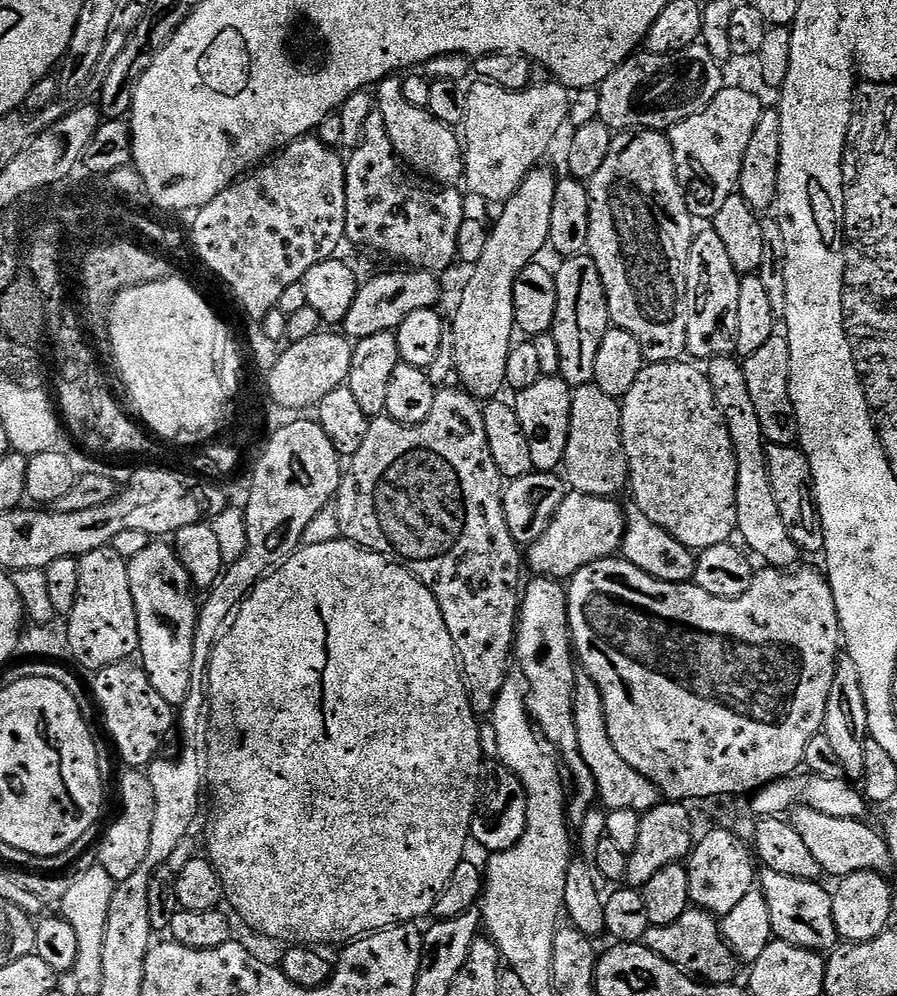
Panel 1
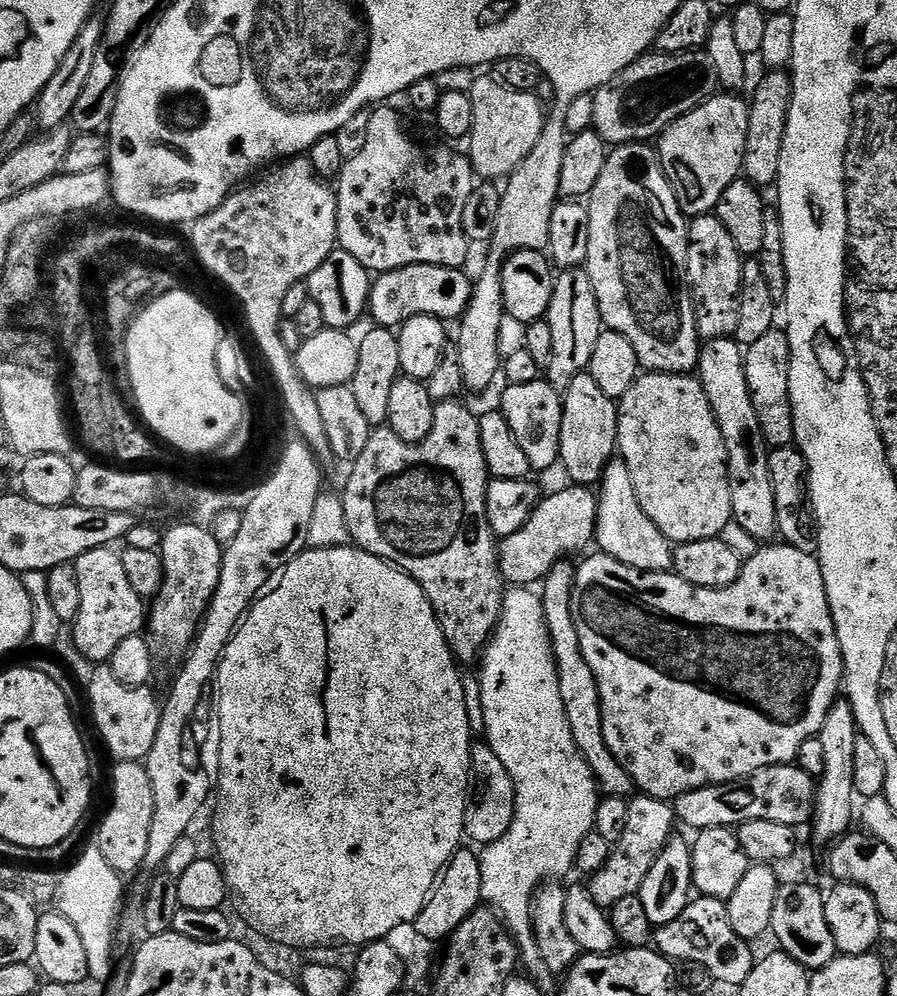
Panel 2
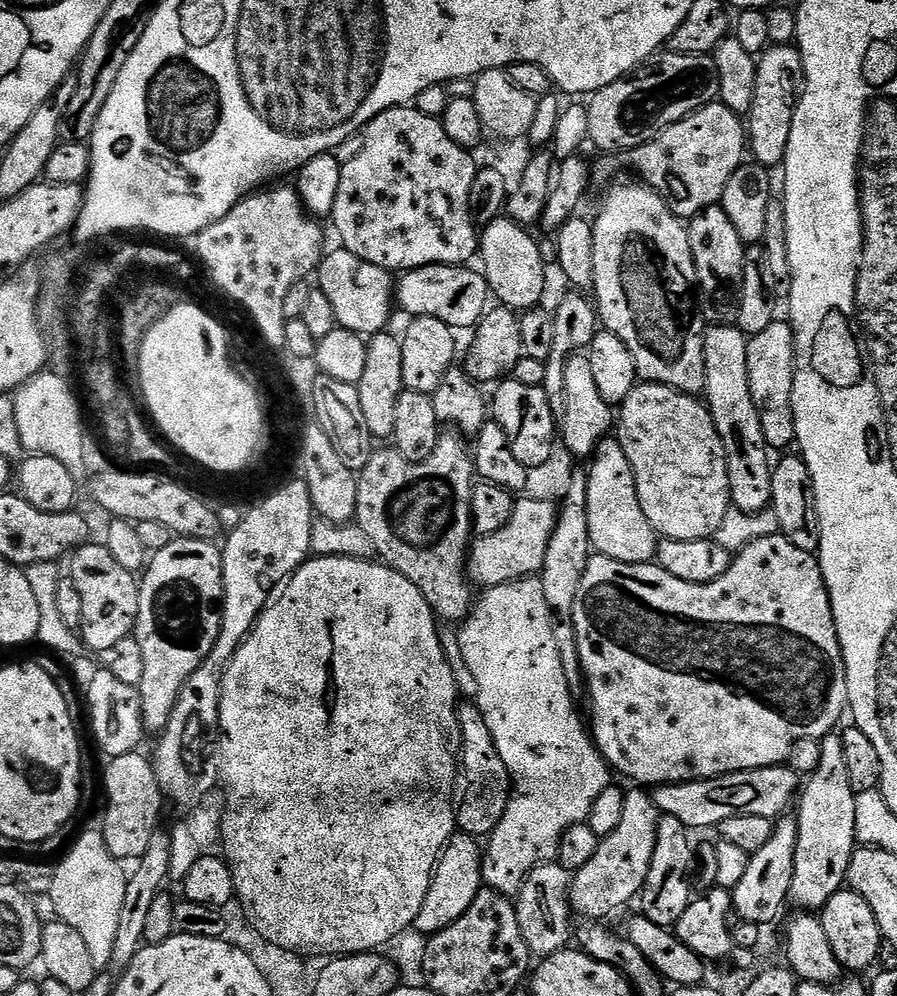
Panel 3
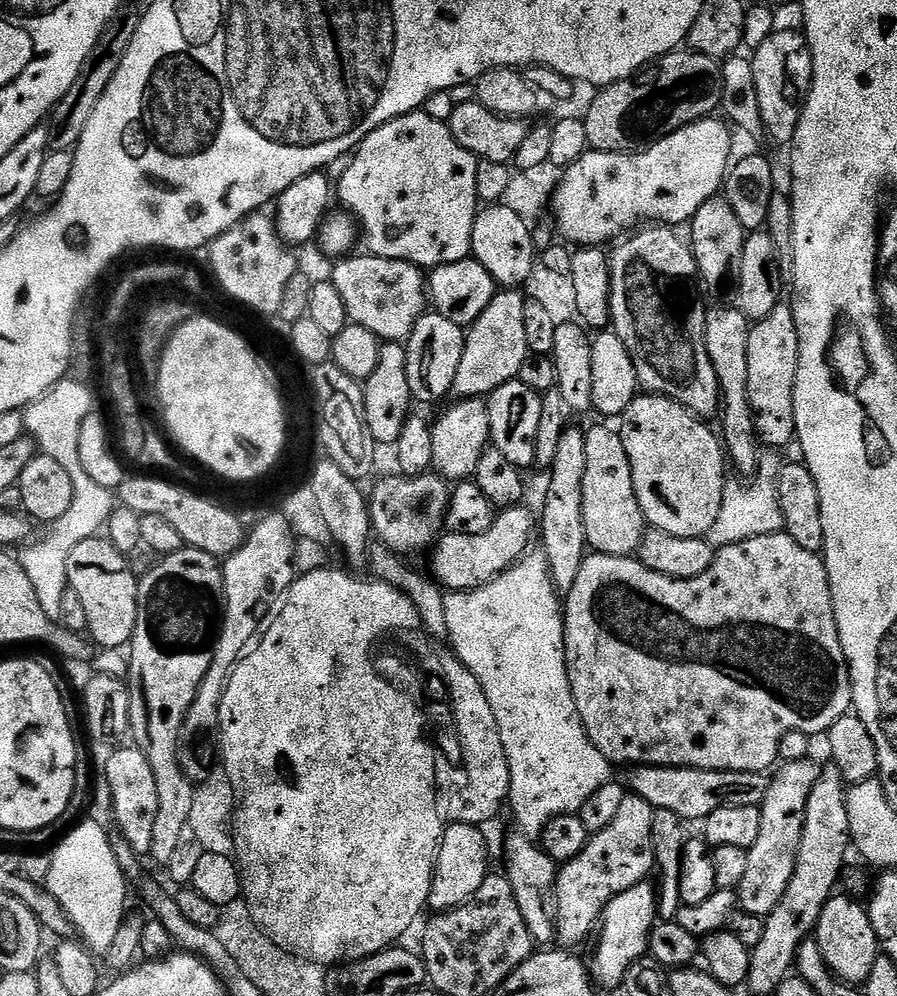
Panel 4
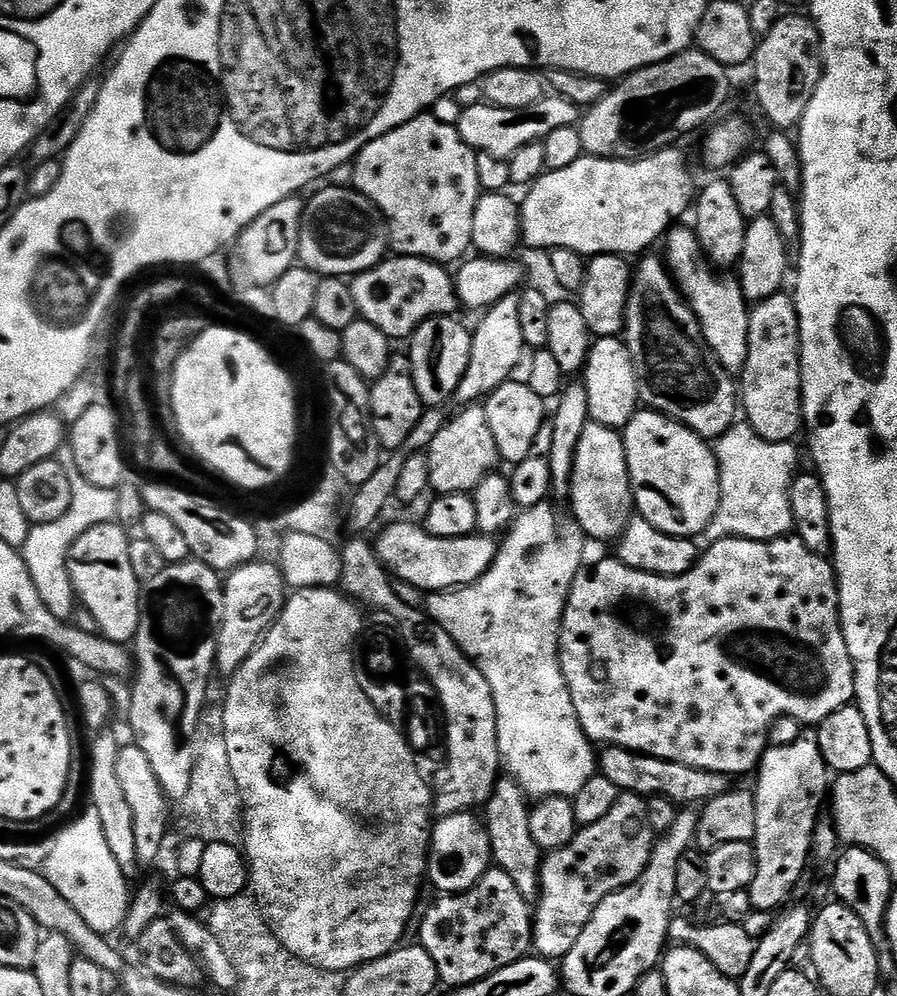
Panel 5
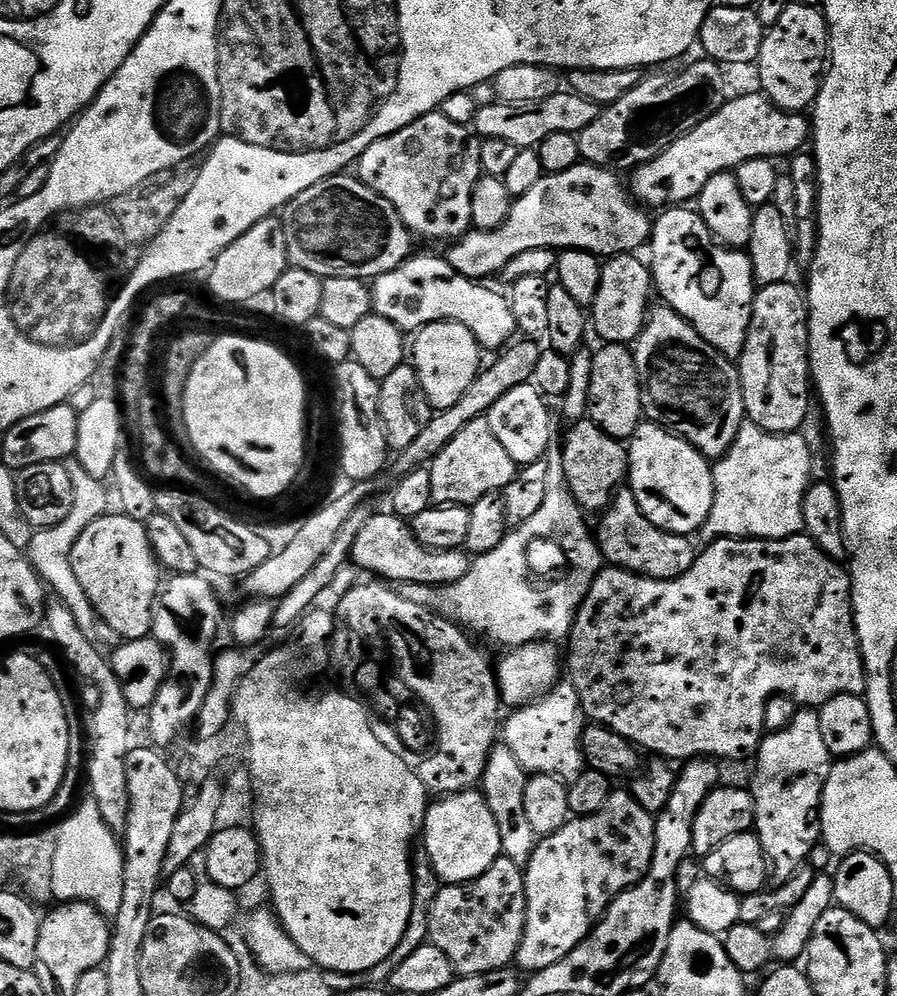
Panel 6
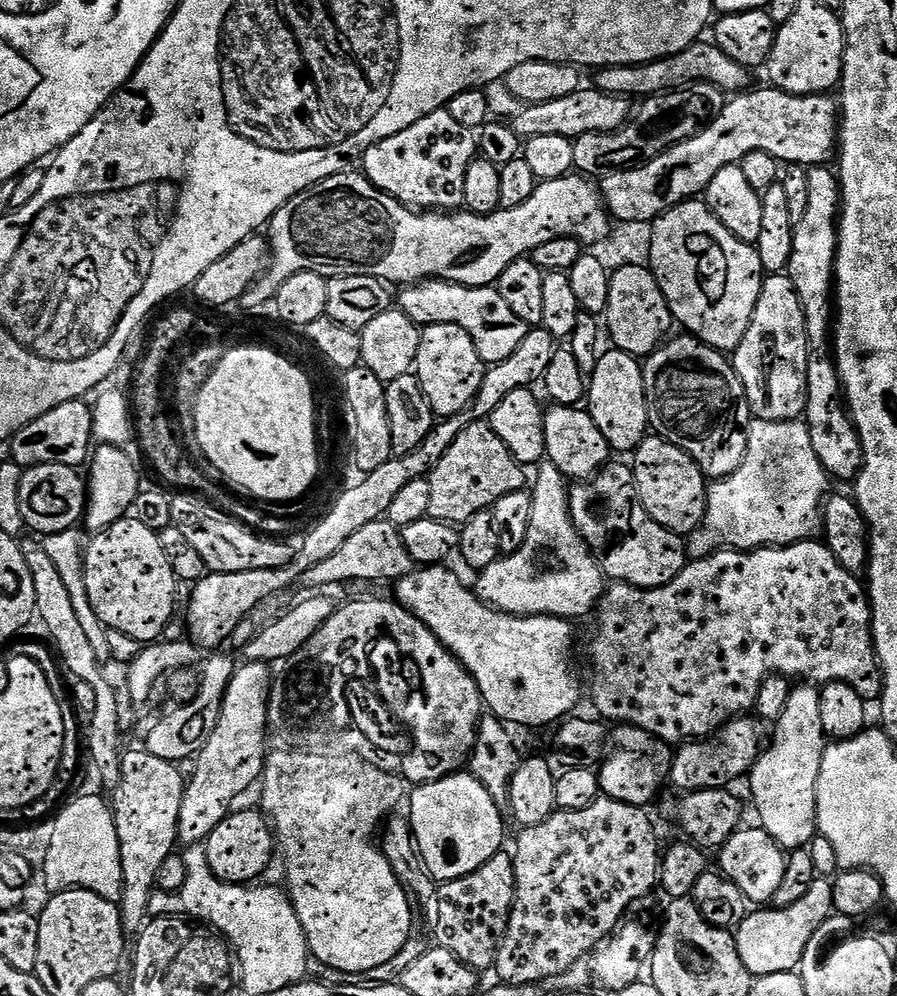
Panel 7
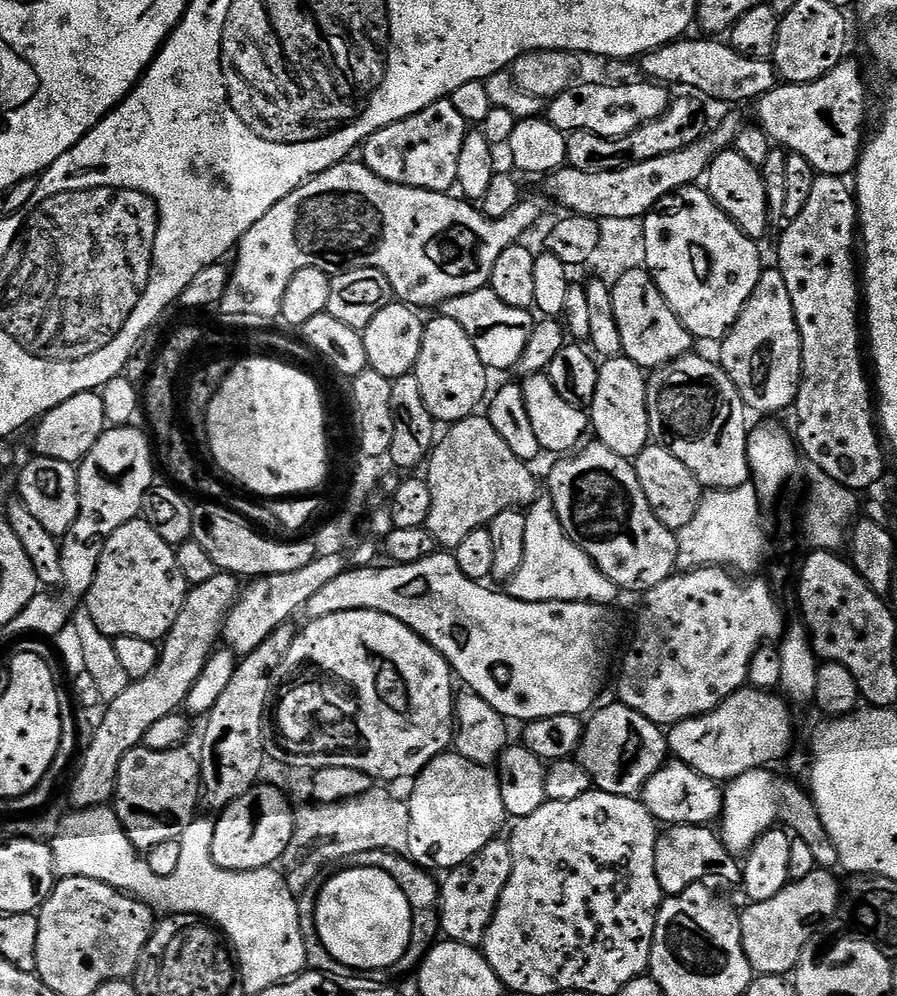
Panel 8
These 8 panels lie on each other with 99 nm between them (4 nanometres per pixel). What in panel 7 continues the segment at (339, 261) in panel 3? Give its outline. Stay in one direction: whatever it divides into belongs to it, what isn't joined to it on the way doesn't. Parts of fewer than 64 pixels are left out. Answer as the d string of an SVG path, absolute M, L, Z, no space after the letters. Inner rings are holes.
M422 280L418 284L410 284L401 287L398 292L398 308L412 319L415 324L427 326L430 324L453 324L462 330L466 330L466 334L470 334L470 338L474 342L474 346L478 350L478 354L484 359L485 365L491 366L498 362L506 362L506 358L510 358L510 354L514 354L514 350L518 350L522 338L526 338L529 330L529 324L522 322L522 318L518 318L518 314L514 314L514 310L510 310L510 306L506 306L506 302L502 298L502 294L496 291L495 287L471 288L470 286L462 286L455 284L453 280Z

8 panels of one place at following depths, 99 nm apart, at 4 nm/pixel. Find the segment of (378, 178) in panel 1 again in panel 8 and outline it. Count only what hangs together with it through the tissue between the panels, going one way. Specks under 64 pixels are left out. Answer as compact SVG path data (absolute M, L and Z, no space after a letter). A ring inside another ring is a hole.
M445 98L369 136L362 145L362 163L386 182L451 193L457 187L458 154L469 131L470 125L454 110L451 99Z

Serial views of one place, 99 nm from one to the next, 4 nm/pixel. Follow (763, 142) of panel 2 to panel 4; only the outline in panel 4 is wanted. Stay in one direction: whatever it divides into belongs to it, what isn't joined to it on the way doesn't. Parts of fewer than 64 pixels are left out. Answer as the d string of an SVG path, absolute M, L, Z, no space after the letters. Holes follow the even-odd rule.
M777 30L751 53L750 59L754 66L754 86L758 86L758 106L762 109L767 139L776 144L791 145L798 130L804 101L812 89L812 52L808 49L808 39L800 30Z

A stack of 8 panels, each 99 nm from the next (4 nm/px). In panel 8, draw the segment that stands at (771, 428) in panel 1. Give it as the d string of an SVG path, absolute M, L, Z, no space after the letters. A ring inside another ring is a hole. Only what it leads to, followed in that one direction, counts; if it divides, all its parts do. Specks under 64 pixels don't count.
M771 267L761 271L754 294L750 294L742 314L738 314L734 326L718 344L720 367L728 371L745 408L753 413L791 409L800 389L802 342L794 318L794 302L790 302L790 289L779 267Z

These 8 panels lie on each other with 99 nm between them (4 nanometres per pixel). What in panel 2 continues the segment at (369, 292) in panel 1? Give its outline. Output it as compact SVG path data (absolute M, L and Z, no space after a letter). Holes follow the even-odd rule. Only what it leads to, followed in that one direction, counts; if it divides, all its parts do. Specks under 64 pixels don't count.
M415 264L393 272L382 272L372 281L367 315L372 316L373 325L393 330L415 316L436 316L445 322L456 322L471 302L473 283L459 268L443 268L433 264Z

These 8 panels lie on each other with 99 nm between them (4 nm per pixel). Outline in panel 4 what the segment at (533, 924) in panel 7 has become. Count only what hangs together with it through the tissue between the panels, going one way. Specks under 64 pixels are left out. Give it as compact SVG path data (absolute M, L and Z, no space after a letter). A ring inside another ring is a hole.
M625 795L614 822L610 822L606 830L591 833L580 853L559 865L556 873L556 940L561 949L576 950L588 935L589 939L597 931L604 908L615 896L622 894L622 890L630 890L630 886L645 883L649 879L648 875L653 875L656 866L654 838L650 838L650 818L653 811L642 798Z

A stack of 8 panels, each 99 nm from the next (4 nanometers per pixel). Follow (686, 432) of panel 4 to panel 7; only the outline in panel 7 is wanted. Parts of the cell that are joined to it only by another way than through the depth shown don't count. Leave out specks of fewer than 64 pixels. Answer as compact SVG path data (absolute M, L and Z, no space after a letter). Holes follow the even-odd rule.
M655 434L645 436L634 453L636 489L642 506L658 526L687 538L699 528L708 505L706 477L700 467L679 448Z

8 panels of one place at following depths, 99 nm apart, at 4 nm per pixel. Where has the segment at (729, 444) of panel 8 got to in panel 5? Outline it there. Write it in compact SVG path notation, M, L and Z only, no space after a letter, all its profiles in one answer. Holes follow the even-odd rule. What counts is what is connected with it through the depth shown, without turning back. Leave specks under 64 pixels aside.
M648 254L639 261L640 265L635 265L632 273L632 289L628 291L628 305L626 306L626 314L624 315L624 331L622 339L630 350L630 358L636 367L636 377L640 383L640 404L645 409L653 412L660 412L663 416L669 416L672 420L678 421L682 426L686 426L690 430L694 430L699 436L703 436L709 442L715 442L720 439L722 434L726 434L729 428L738 420L738 384L734 379L733 373L724 369L724 367L716 361L716 356L704 341L704 335L700 329L698 318L694 314L694 310L688 305L684 298L683 292L680 291L675 280L672 279L671 271L663 259L660 260L653 254Z

